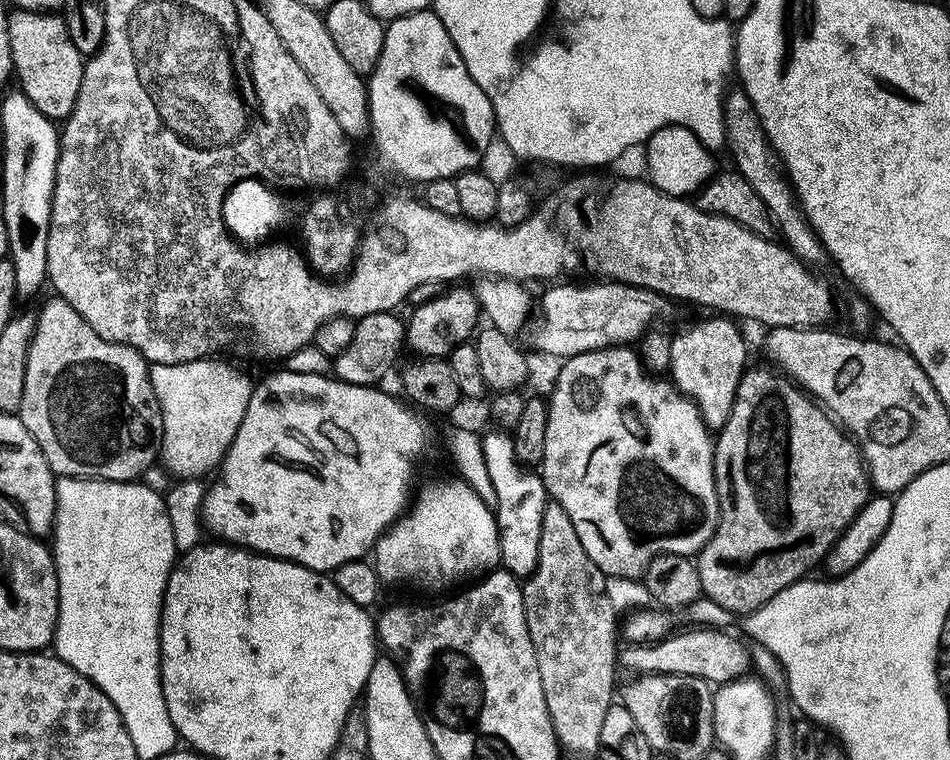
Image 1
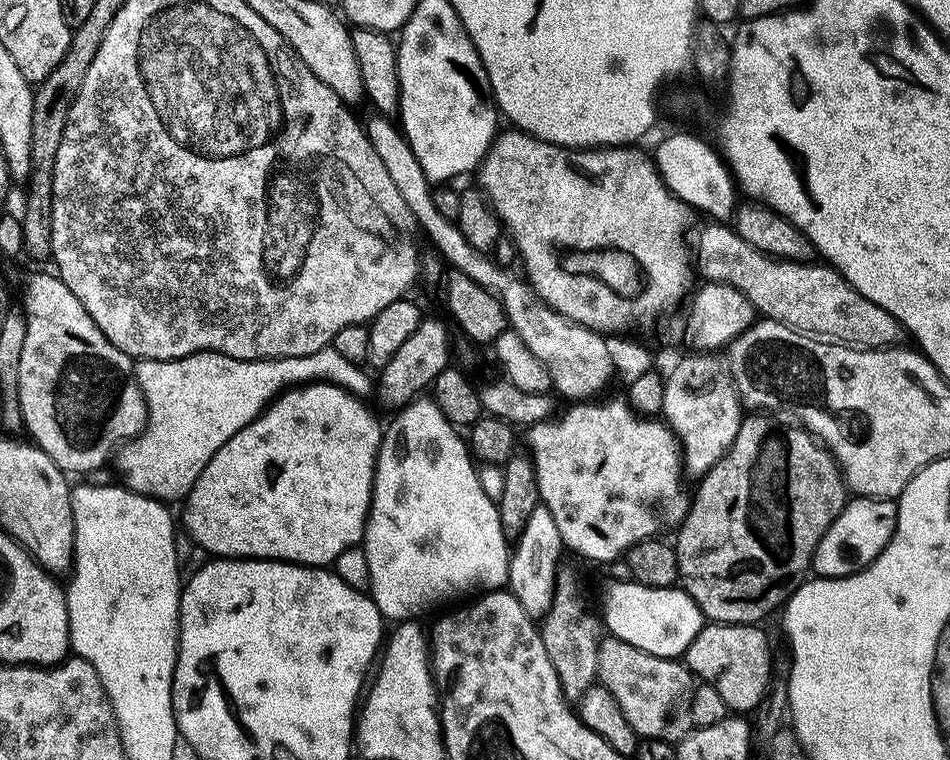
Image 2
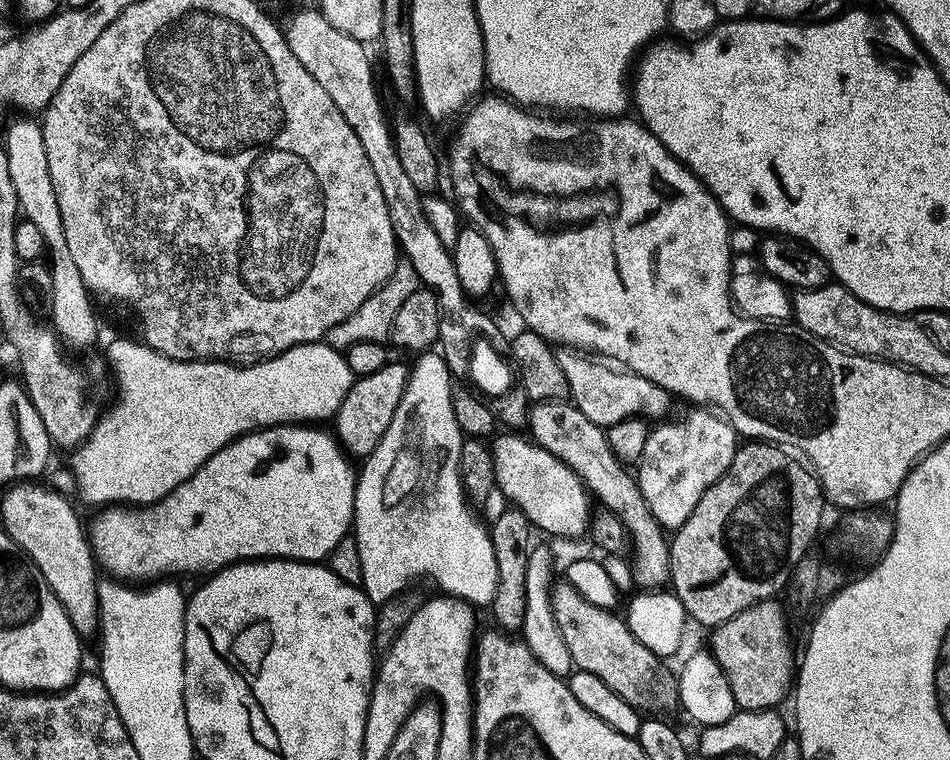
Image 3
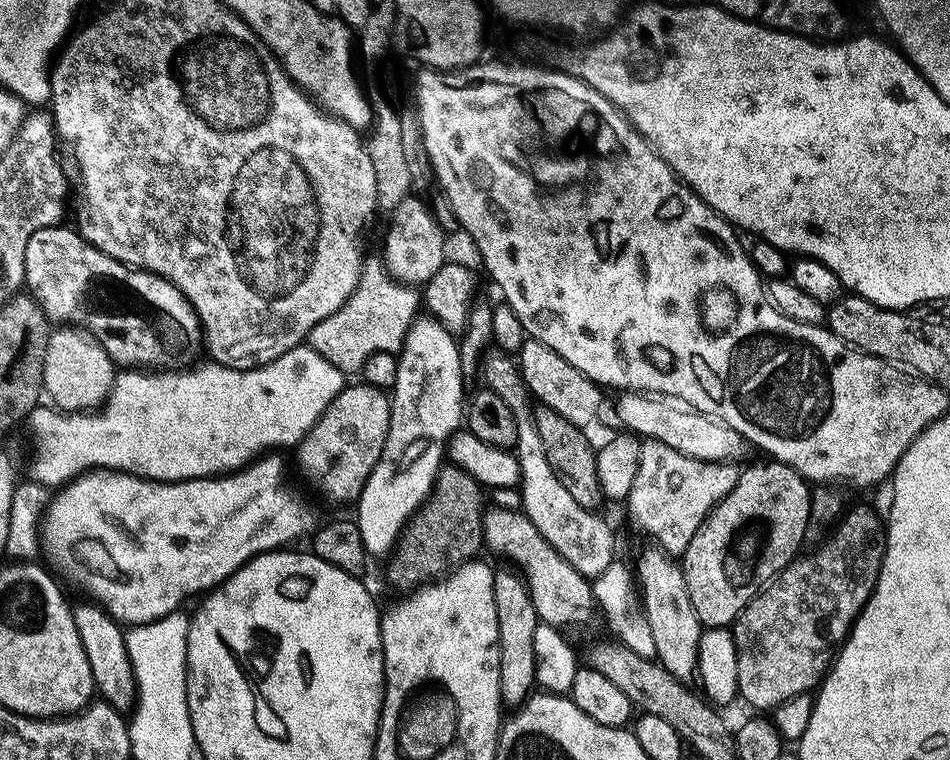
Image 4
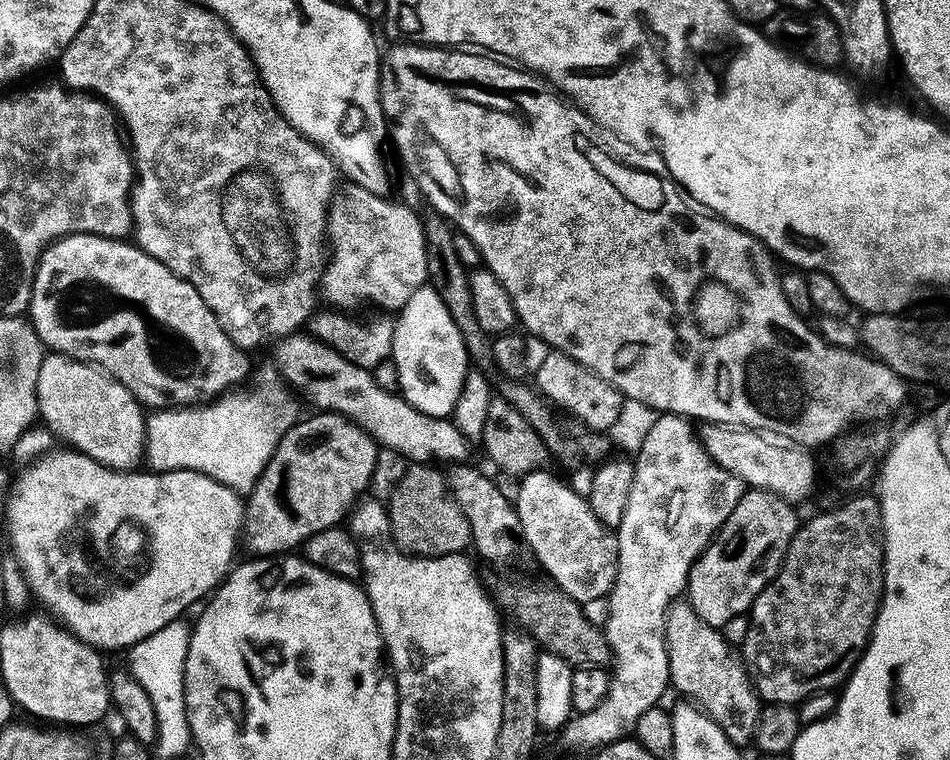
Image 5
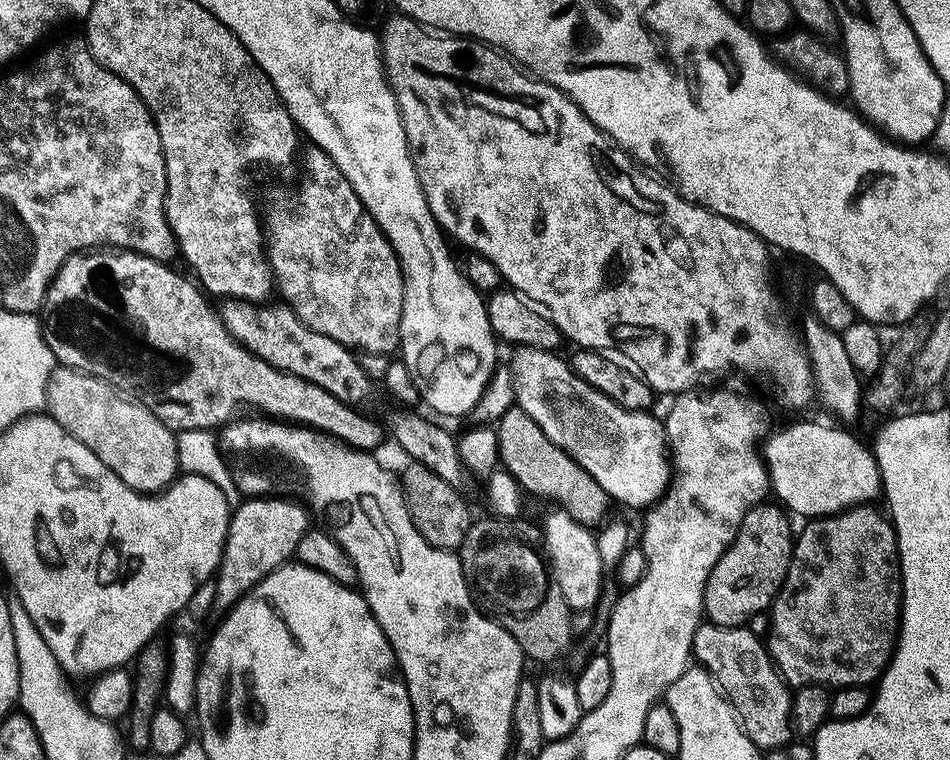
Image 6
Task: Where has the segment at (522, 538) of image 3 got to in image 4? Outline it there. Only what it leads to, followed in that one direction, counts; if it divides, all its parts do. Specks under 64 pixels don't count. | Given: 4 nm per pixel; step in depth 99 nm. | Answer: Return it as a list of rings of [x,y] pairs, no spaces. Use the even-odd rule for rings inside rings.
[[[519,571],[496,572],[494,606],[498,606],[498,638],[500,639],[500,693],[509,705],[523,705],[533,695],[536,683],[534,634],[538,632],[540,615],[534,610],[534,598]]]

